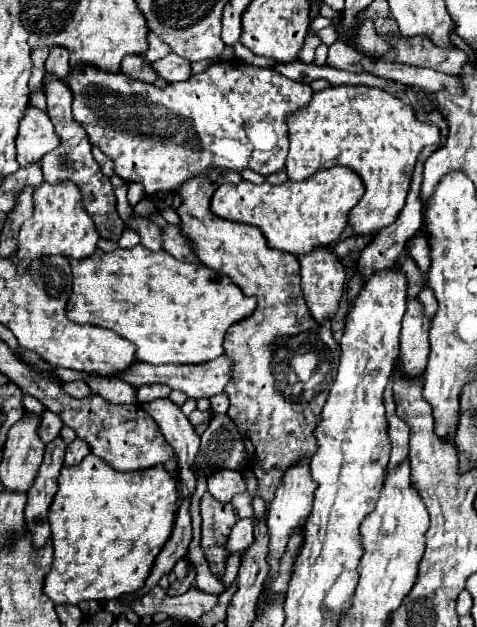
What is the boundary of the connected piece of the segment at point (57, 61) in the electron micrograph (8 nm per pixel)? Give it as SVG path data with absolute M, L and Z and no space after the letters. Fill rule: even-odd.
M51 48L49 50L49 58L45 62L45 76L57 76L59 80L63 80L69 74L69 52L63 48Z

